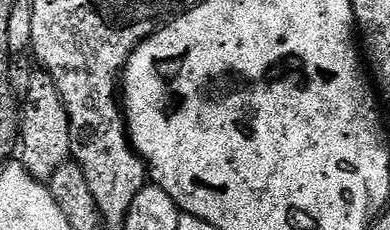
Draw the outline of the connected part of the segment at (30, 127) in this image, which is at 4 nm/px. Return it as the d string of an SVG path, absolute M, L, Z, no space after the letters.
M33 75L19 114L18 160L35 180L48 182L54 172L72 156L68 111L49 76Z

